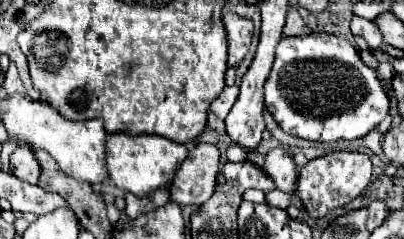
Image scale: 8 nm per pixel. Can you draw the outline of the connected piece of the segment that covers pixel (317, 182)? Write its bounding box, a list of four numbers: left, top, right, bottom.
[297,152,371,218]

